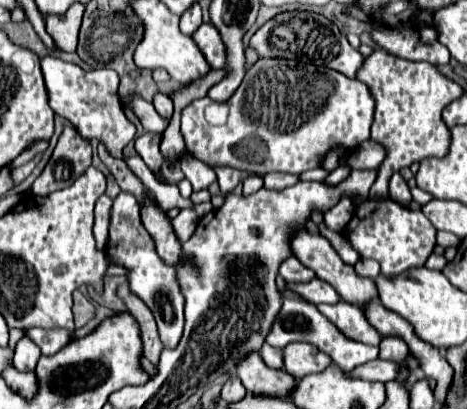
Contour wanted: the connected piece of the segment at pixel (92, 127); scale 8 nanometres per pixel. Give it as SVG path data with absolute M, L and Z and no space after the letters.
M53 55L41 59L41 71L49 95L49 107L69 119L75 129L87 139L101 141L113 157L121 157L121 151L135 137L135 125L127 119L121 97L119 97L119 75L113 69L91 69L85 71L75 63L61 61Z

